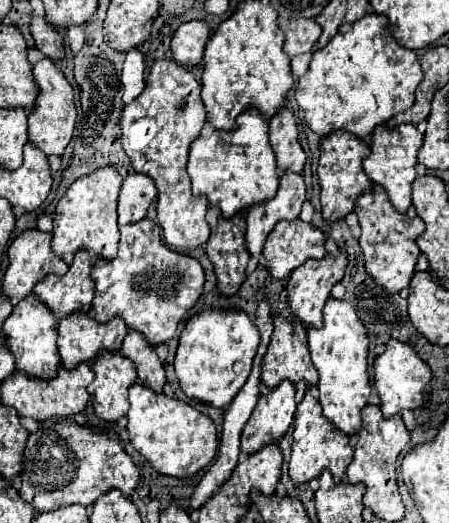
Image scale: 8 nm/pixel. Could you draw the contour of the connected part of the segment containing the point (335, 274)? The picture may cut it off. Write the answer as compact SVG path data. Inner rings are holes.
M339 248L339 256L325 254L323 260L309 258L309 260L305 260L305 264L295 268L291 272L289 284L287 284L287 298L289 298L289 306L291 306L291 316L297 316L307 326L321 328L323 326L323 318L321 318L323 304L329 298L333 284L337 284L343 278L345 268L347 268L347 250L345 248Z

